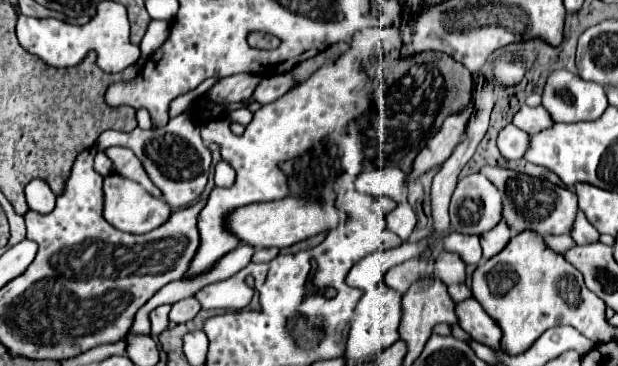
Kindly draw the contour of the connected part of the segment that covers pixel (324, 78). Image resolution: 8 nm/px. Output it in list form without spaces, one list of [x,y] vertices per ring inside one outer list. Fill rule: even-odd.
[[[366,29],[358,33],[352,41],[352,49],[348,49],[334,65],[324,65],[318,69],[308,81],[282,95],[278,101],[262,105],[254,119],[248,123],[242,135],[232,135],[230,119],[216,119],[202,125],[202,139],[214,141],[222,147],[222,159],[236,171],[236,181],[232,187],[222,189],[214,187],[206,207],[198,215],[200,229],[200,249],[192,261],[192,267],[186,275],[198,275],[210,269],[222,255],[240,245],[232,233],[224,229],[224,215],[232,209],[258,201],[284,199],[288,195],[286,177],[280,171],[280,163],[286,159],[296,159],[304,151],[308,151],[316,141],[326,137],[338,123],[338,119],[354,105],[362,105],[362,111],[370,107],[374,81],[370,75],[362,71],[362,65],[376,53],[388,55],[390,49],[400,45],[400,33],[396,29]]]

